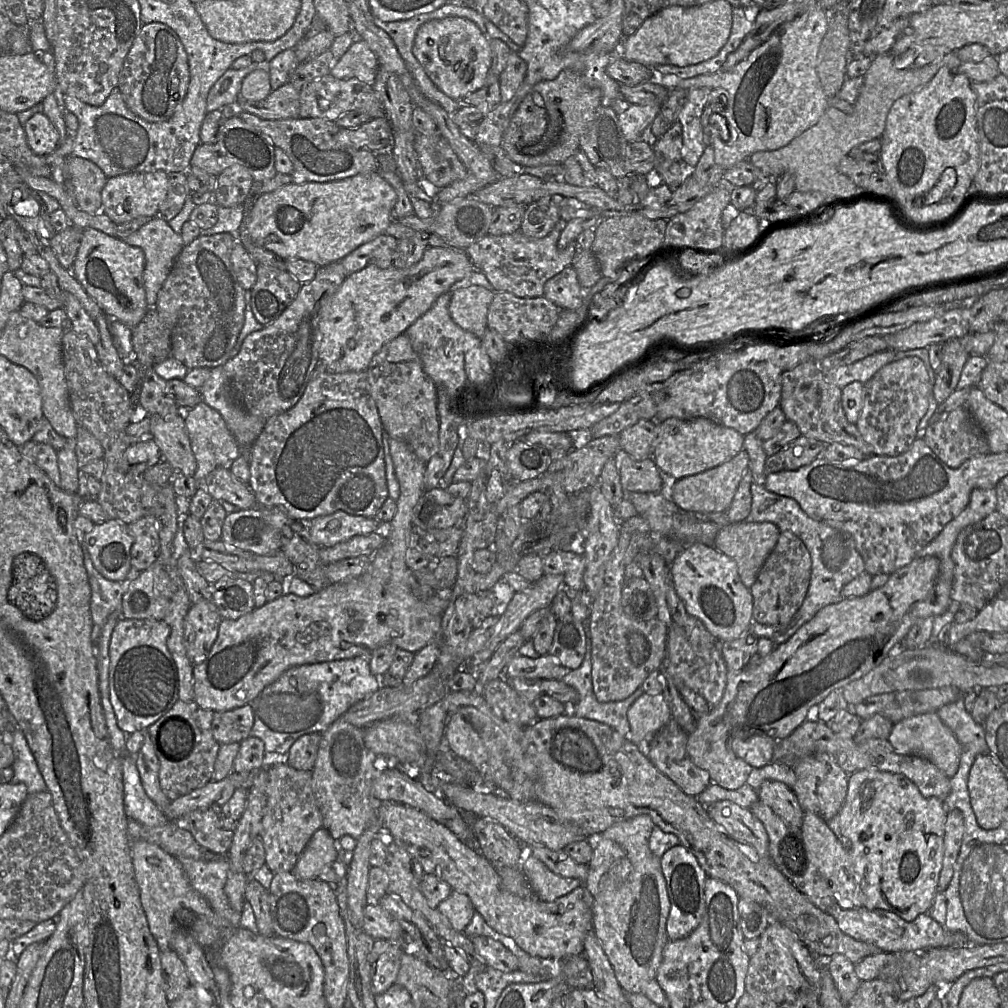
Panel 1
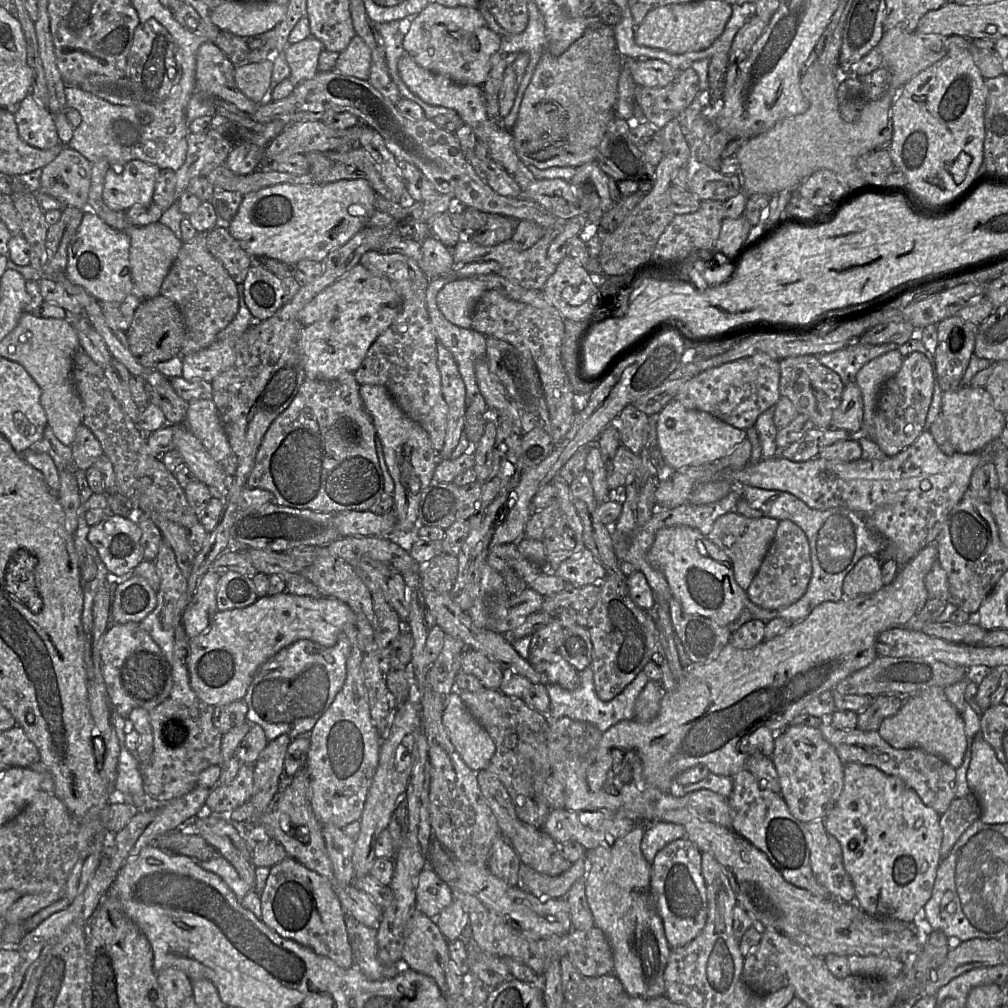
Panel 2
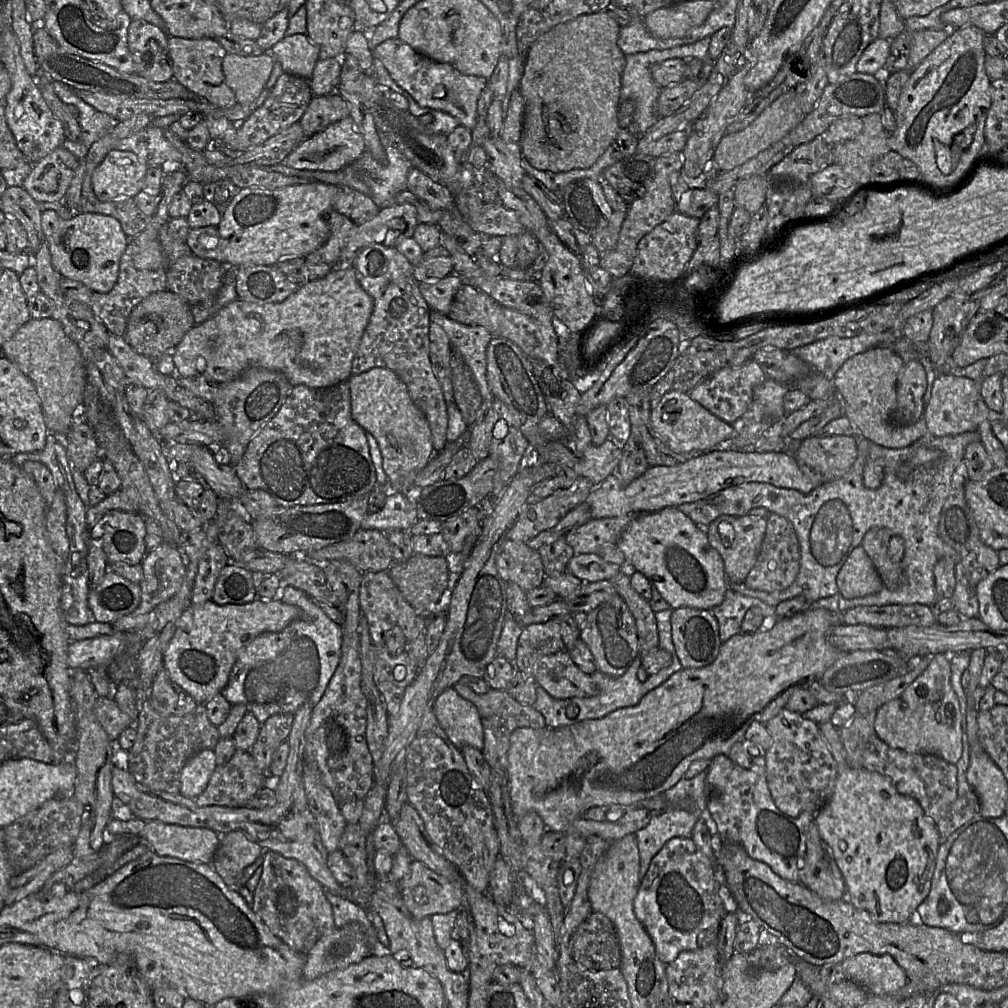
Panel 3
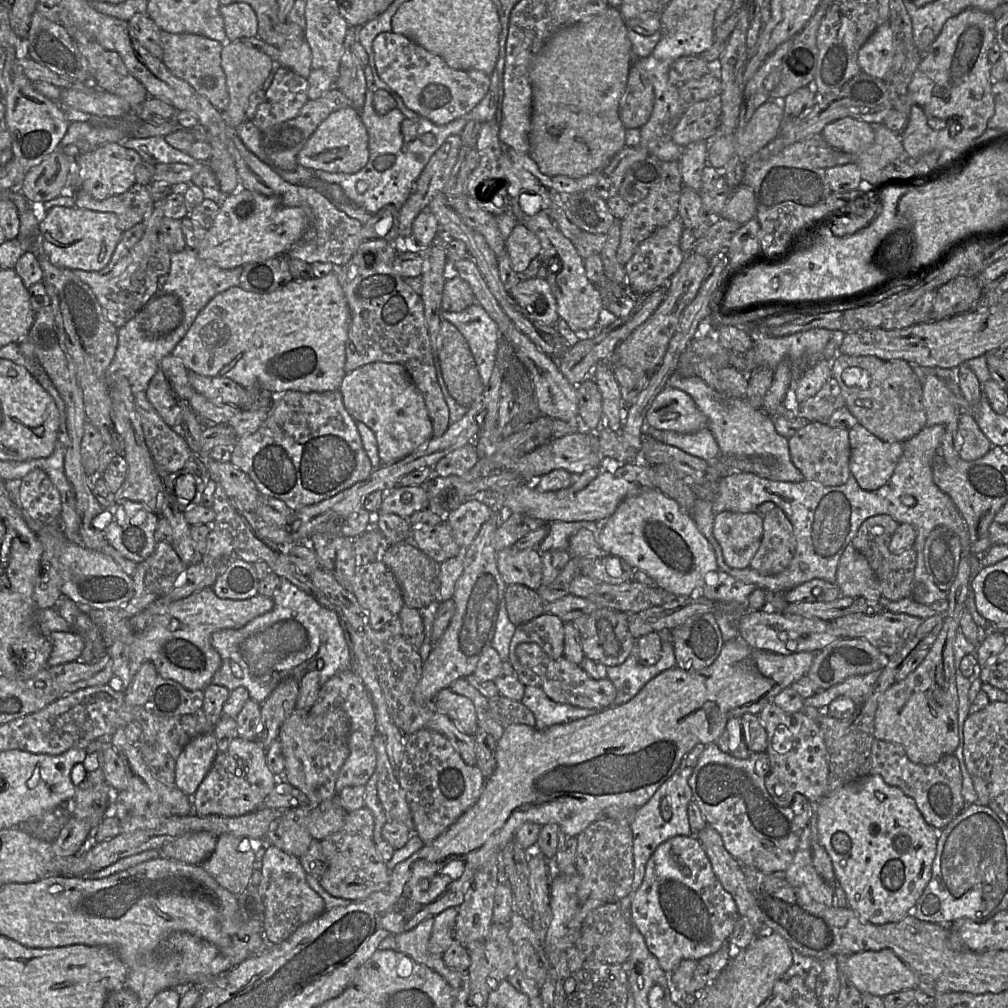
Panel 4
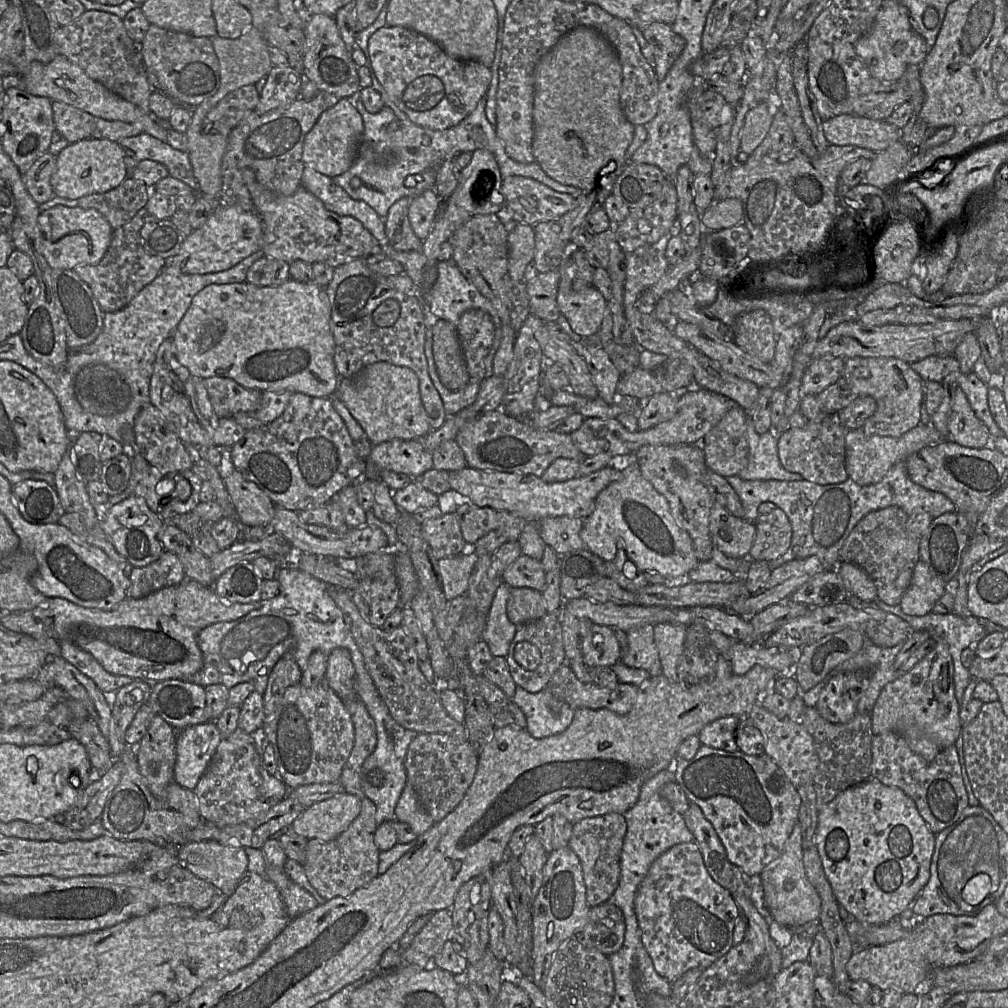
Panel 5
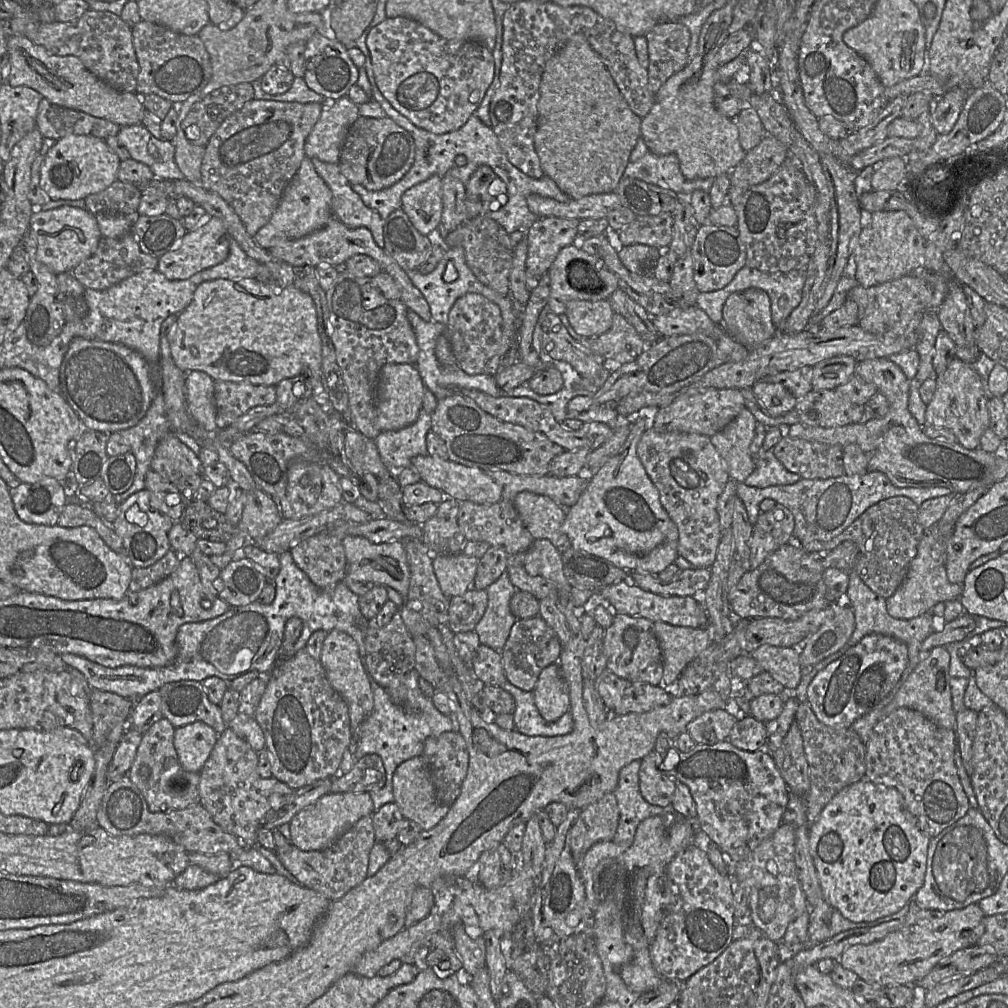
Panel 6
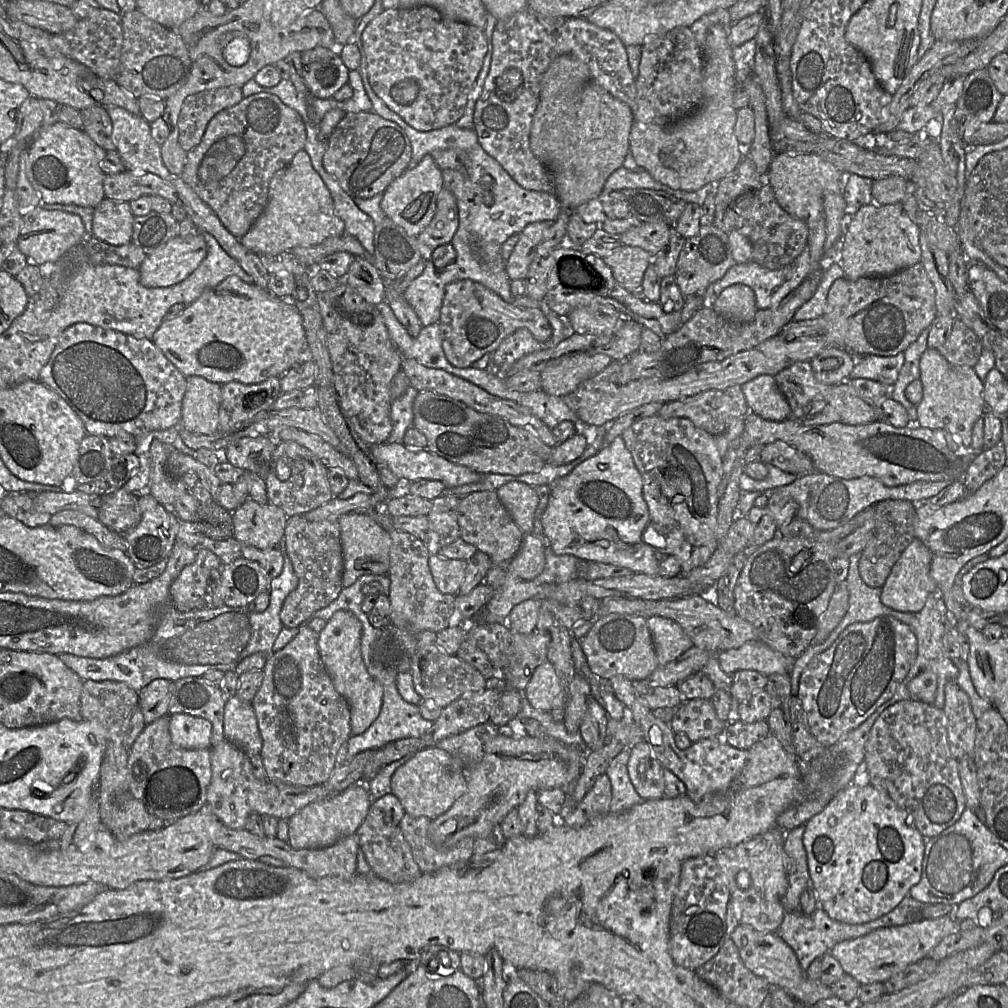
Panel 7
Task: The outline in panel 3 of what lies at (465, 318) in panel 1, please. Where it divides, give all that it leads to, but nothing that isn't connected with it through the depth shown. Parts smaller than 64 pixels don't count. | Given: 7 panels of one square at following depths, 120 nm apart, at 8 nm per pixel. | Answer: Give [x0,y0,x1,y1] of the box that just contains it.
[419,274,465,316]

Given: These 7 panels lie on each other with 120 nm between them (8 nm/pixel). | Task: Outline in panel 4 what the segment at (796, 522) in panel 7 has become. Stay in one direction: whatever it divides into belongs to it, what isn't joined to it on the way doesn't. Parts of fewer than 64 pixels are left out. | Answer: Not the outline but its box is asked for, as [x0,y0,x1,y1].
[851,515,916,601]

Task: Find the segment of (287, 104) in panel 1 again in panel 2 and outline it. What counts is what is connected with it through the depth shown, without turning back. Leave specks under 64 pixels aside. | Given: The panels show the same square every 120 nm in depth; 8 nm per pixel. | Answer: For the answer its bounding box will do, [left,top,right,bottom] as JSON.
[196,41,261,114]

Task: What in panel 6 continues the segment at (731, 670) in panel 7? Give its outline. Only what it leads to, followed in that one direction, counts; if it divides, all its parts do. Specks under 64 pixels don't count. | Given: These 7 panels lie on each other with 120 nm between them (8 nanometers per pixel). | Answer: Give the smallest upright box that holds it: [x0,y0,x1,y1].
[750,645,801,690]

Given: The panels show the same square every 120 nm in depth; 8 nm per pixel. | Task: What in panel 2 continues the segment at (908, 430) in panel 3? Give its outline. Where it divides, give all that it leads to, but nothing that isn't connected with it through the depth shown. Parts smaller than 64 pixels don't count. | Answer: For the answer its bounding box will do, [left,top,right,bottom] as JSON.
[854,349,903,439]

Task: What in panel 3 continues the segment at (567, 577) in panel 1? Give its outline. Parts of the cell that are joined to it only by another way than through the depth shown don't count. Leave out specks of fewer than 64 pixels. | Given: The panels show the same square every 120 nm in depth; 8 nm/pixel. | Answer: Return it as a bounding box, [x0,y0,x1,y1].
[566,553,621,583]

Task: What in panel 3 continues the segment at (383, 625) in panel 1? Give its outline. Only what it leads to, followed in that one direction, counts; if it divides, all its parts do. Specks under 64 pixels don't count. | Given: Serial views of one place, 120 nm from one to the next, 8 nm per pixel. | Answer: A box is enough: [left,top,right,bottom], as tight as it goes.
[163,367,436,704]

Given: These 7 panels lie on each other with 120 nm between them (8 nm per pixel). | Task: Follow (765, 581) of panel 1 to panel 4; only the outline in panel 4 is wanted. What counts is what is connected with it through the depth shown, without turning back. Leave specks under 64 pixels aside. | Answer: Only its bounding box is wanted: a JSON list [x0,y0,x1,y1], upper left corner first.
[749,507,796,576]

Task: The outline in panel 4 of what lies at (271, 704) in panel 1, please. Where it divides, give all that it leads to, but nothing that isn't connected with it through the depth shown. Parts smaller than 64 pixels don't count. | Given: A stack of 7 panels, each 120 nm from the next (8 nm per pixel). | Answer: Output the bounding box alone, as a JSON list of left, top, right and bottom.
[211,578,352,704]

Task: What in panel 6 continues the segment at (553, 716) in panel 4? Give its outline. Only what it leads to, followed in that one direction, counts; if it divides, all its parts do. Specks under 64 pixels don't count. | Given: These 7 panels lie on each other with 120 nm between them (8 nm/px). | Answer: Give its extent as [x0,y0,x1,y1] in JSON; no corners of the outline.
[501,680,573,736]

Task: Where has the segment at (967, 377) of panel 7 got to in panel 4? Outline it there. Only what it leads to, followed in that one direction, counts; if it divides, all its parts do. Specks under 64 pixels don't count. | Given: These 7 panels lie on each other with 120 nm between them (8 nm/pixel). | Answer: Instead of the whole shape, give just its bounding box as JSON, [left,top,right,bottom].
[958,409,992,461]

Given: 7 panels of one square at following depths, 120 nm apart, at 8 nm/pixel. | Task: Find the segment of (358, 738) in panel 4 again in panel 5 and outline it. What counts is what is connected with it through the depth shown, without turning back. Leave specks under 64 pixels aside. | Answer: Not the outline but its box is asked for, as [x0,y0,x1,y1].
[342,698,377,772]

